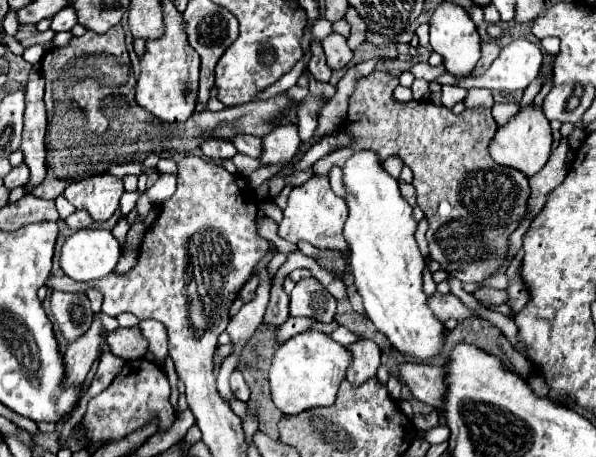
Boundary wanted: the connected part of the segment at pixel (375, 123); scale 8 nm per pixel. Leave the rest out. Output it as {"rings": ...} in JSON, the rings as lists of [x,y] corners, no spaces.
{"rings":[[[371,72],[367,78],[357,82],[355,94],[349,98],[349,112],[347,112],[347,126],[343,132],[353,136],[353,142],[347,148],[337,148],[317,160],[319,176],[327,176],[333,166],[343,166],[353,150],[373,150],[379,160],[387,160],[389,156],[399,156],[405,166],[413,170],[413,186],[417,188],[417,204],[425,212],[429,222],[427,242],[429,242],[429,256],[441,264],[449,276],[455,276],[463,284],[483,284],[495,272],[505,266],[509,236],[519,226],[527,210],[529,198],[529,180],[519,170],[499,166],[493,162],[489,153],[490,142],[497,130],[497,124],[491,110],[475,108],[465,110],[461,116],[455,116],[445,106],[437,106],[431,101],[411,100],[407,103],[395,102],[391,92],[399,85],[399,79],[385,72]]]}

